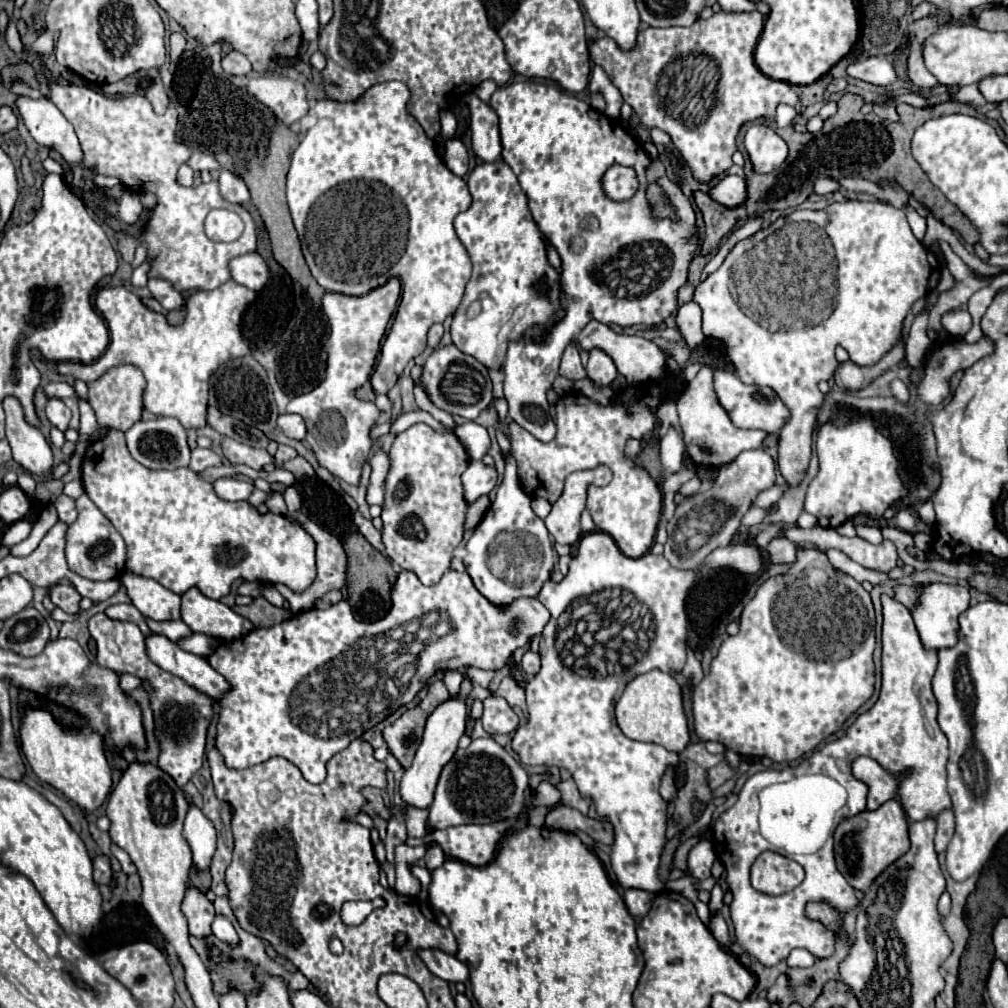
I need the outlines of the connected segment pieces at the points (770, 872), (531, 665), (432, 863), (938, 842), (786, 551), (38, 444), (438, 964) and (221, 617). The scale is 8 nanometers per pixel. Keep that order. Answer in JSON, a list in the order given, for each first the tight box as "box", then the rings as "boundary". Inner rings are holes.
[{"box":[751,853,803,895],"boundary":[[[761,853],[751,869],[751,885],[757,891],[777,895],[795,889],[803,881],[803,869],[793,859],[779,853]]]},{"box":[523,651,541,679],"boundary":[[[527,651],[527,653],[523,655],[523,671],[525,671],[525,675],[531,679],[531,677],[539,671],[539,667],[541,667],[539,655],[533,653],[533,651]]]},{"box":[425,843,441,871],"boundary":[[[427,843],[425,863],[427,863],[429,871],[433,871],[433,869],[437,869],[437,865],[441,865],[441,847],[437,843]]]},{"box":[935,811,955,853],"boundary":[[[943,811],[937,817],[937,835],[935,835],[935,851],[941,853],[947,849],[951,837],[953,837],[953,829],[955,829],[955,819],[953,819],[953,811]]]},{"box":[765,539,799,565],"boundary":[[[773,539],[767,547],[765,547],[765,553],[769,557],[769,563],[777,565],[777,563],[791,563],[799,551],[799,543],[793,543],[789,539]]]},{"box":[3,397,53,475],"boundary":[[[5,397],[3,409],[7,415],[7,439],[13,449],[13,459],[29,473],[47,475],[53,467],[53,453],[41,429],[25,419],[25,411],[17,397]]]},{"box":[421,949,469,983],"boundary":[[[425,949],[421,951],[421,959],[429,967],[429,971],[449,983],[463,983],[469,977],[469,969],[465,963],[461,963],[455,955],[437,951],[437,949]]]},{"box":[181,589,253,641],"boundary":[[[189,589],[181,595],[181,619],[191,627],[191,631],[219,637],[223,641],[245,637],[245,633],[253,629],[249,619],[237,615],[221,601],[205,597],[199,589]]]}]

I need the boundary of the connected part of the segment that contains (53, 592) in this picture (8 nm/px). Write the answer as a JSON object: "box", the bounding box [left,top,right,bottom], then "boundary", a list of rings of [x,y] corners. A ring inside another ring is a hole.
{"box":[49,585,81,615],"boundary":[[[55,585],[53,589],[49,589],[49,597],[65,613],[69,613],[69,615],[81,613],[81,607],[79,607],[81,595],[77,593],[77,589],[73,585]]]}

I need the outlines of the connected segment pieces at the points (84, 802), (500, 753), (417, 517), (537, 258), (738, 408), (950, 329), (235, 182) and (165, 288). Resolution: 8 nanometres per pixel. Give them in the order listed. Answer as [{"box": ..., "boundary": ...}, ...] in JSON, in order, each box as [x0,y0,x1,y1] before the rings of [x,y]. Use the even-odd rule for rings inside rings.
[{"box":[21,709,113,811],"boundary":[[[27,709],[21,723],[21,743],[23,753],[33,769],[33,773],[47,785],[61,791],[69,801],[77,803],[87,811],[99,809],[111,793],[113,779],[111,767],[105,759],[103,741],[91,729],[67,731],[63,729],[49,711]]]},{"box":[425,739,527,833],"boundary":[[[473,739],[467,749],[457,749],[453,759],[443,767],[433,805],[429,809],[425,833],[465,823],[485,825],[515,819],[525,805],[527,787],[527,769],[515,761],[495,739]]]},{"box":[381,423,469,585],"boundary":[[[415,423],[407,431],[395,437],[389,451],[389,459],[391,459],[391,465],[385,479],[385,491],[387,491],[385,511],[381,513],[381,519],[385,525],[383,543],[387,549],[387,555],[401,569],[413,571],[423,585],[435,585],[443,577],[443,573],[449,569],[453,551],[463,539],[463,521],[465,521],[467,503],[463,499],[461,473],[469,465],[469,455],[465,453],[453,429],[439,433],[431,429],[427,423]]]},{"box":[451,163,561,369],"boundary":[[[507,163],[477,165],[469,175],[469,191],[473,195],[473,205],[455,217],[455,231],[469,251],[473,275],[463,301],[453,315],[451,337],[463,353],[477,357],[477,361],[481,361],[487,369],[499,369],[505,361],[509,341],[541,339],[543,331],[561,319],[559,273],[547,263],[541,231],[535,225],[527,207],[527,197]]]},{"box":[713,365,789,433],"boundary":[[[713,365],[713,389],[717,395],[719,405],[727,411],[735,427],[741,429],[763,429],[767,433],[777,433],[789,419],[789,409],[783,405],[783,401],[777,397],[777,393],[765,393],[765,397],[759,393],[757,385],[745,385],[731,367]]]},{"box":[941,311,971,337],"boundary":[[[951,311],[941,317],[943,329],[953,337],[963,337],[971,329],[971,315],[969,311]]]},{"box":[219,169,249,203],"boundary":[[[223,169],[219,175],[219,189],[221,189],[221,195],[231,203],[247,203],[249,201],[249,189],[243,183],[243,179],[239,179],[237,175],[233,175],[227,169]]]},{"box":[147,281,183,311],"boundary":[[[149,281],[147,283],[151,295],[167,309],[167,311],[173,311],[173,309],[181,309],[183,307],[183,295],[179,291],[175,291],[167,281]]]}]

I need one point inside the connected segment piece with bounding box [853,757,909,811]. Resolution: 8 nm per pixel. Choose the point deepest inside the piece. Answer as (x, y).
(883, 785)

